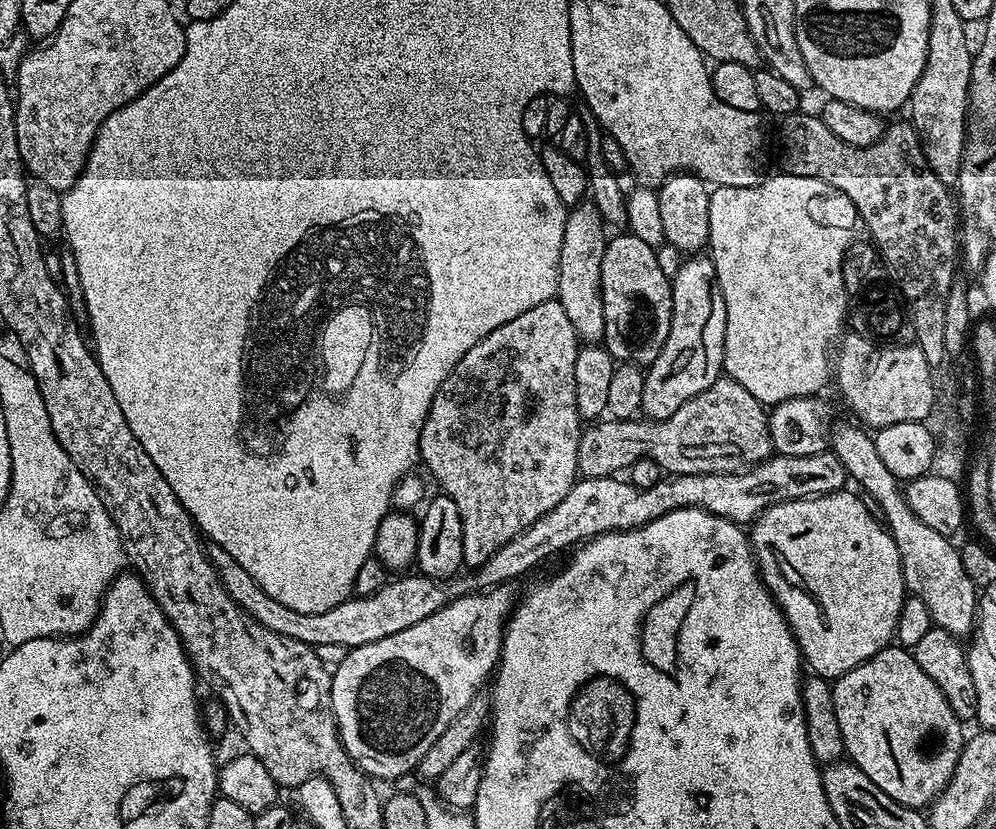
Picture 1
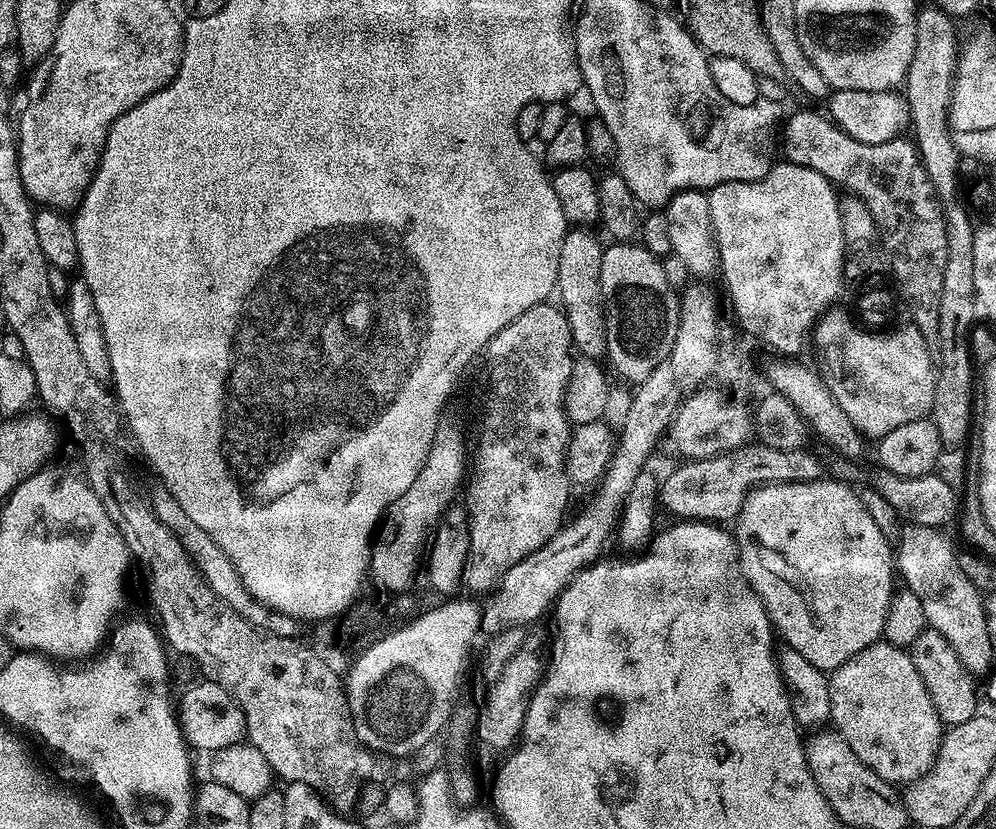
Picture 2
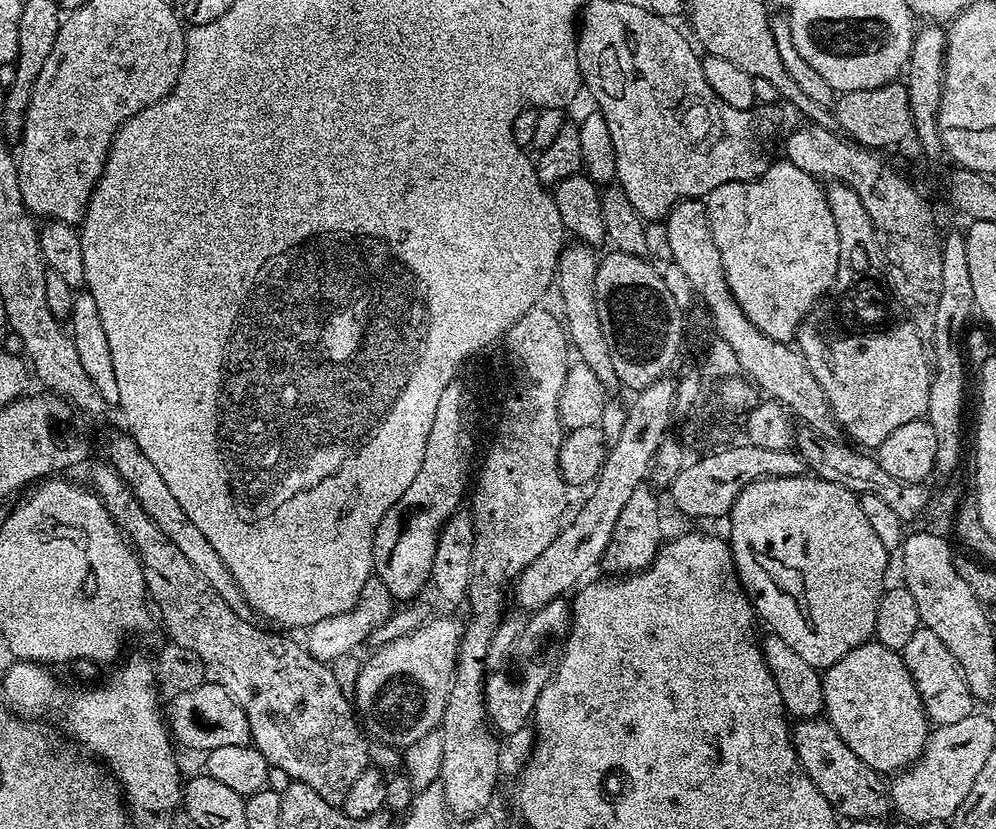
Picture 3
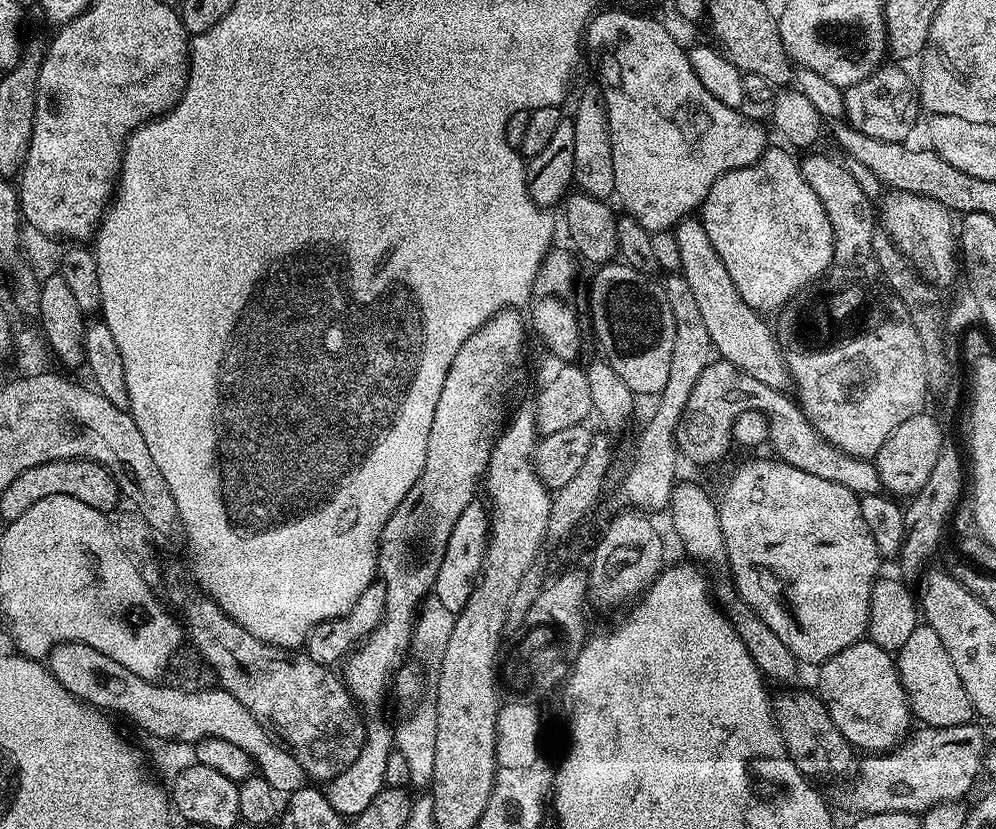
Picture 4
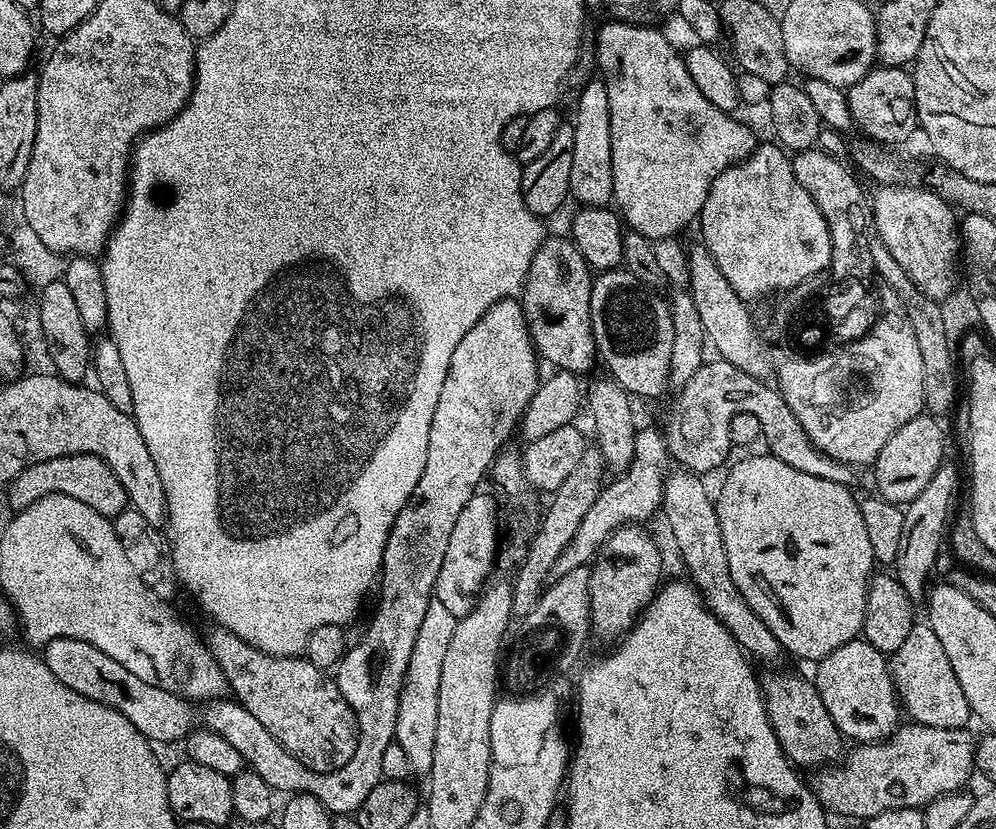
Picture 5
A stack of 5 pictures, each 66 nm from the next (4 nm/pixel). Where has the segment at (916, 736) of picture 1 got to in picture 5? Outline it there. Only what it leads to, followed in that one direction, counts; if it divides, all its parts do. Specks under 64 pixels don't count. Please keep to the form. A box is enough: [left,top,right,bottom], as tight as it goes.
[814,638,902,744]

